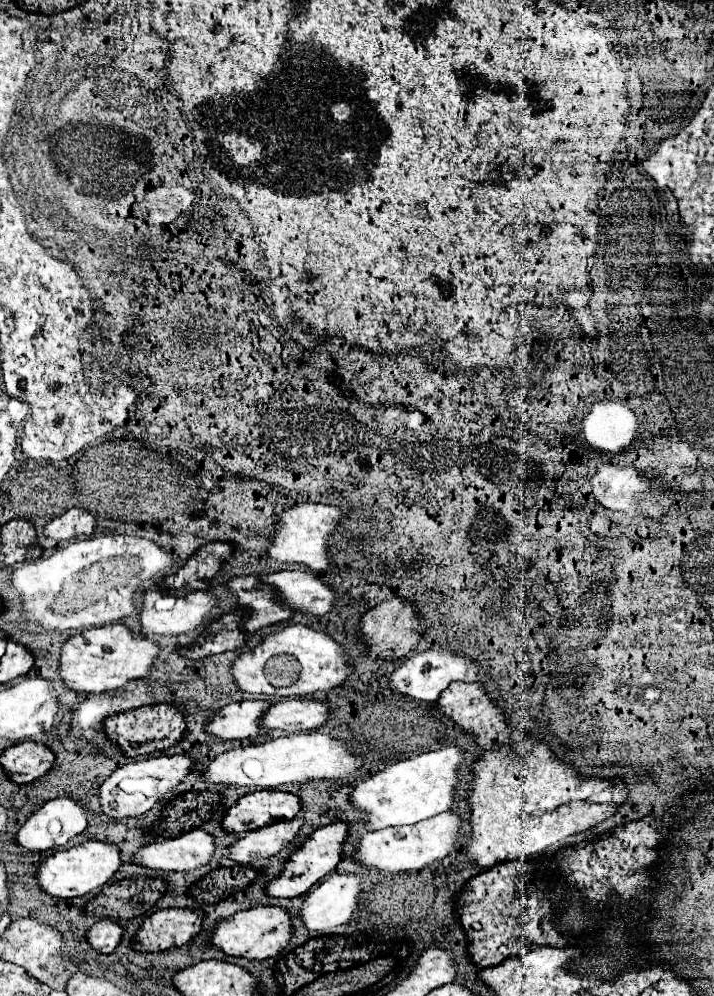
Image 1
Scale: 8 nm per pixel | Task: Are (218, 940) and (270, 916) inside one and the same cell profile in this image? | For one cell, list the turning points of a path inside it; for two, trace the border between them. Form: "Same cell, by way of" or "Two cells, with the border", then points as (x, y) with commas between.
Same cell, by way of (242, 927)

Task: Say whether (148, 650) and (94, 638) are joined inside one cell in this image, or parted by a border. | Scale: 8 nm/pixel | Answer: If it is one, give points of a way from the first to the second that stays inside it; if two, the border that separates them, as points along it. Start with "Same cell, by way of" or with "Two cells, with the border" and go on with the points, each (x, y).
Same cell, by way of (121, 644)

